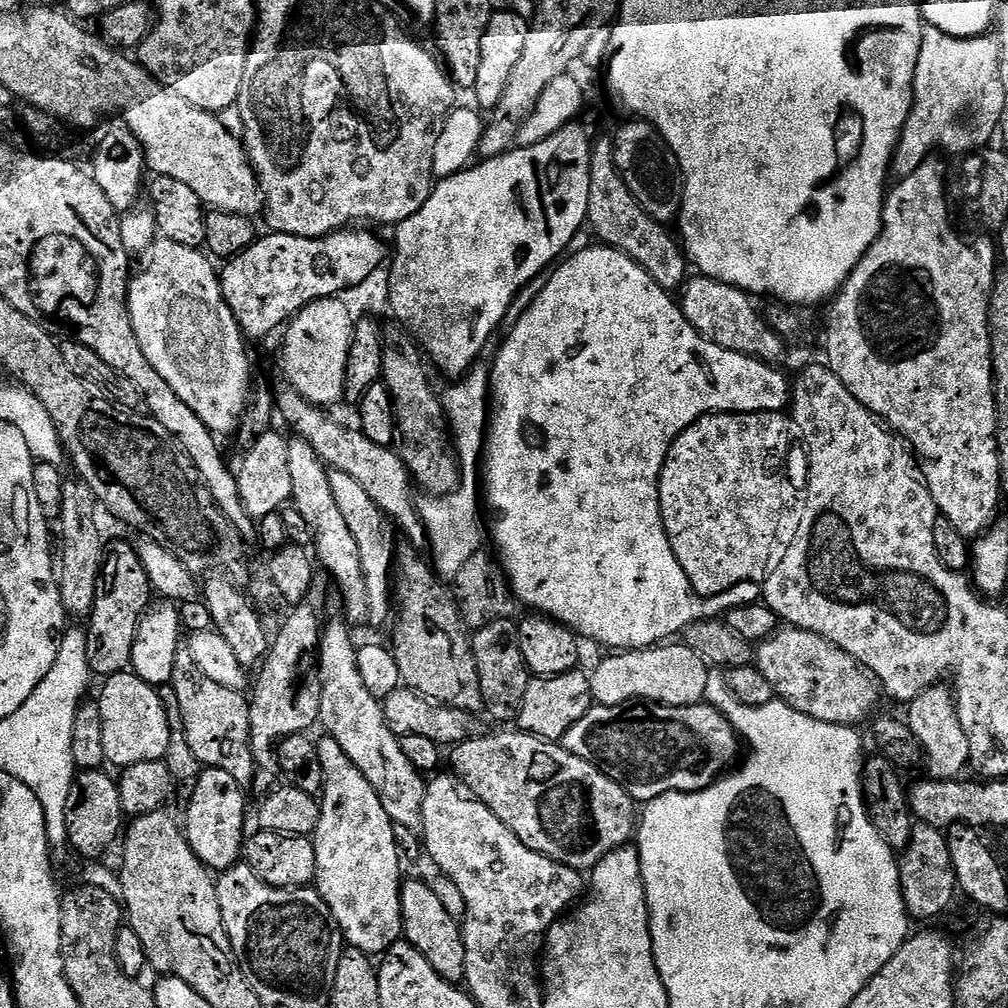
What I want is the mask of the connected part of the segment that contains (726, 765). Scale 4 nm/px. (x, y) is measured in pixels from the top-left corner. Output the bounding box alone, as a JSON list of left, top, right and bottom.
[566,702,742,802]

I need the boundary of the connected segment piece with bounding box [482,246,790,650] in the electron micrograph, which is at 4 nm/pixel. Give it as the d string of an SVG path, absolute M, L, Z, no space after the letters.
M593 246L569 255L548 276L546 290L534 298L518 326L507 329L504 345L493 362L490 423L482 448L484 496L496 511L496 525L492 530L490 528L490 540L496 543L495 551L504 575L512 585L513 597L519 603L521 600L528 610L565 624L585 641L605 644L608 650L654 648L679 637L694 622L723 617L725 601L718 596L699 596L690 586L682 566L678 566L674 550L670 550L660 513L660 475L670 446L694 421L717 412L784 412L790 404L790 380L776 371L780 370L773 365L755 360L753 356L731 352L707 336L700 336L698 330L690 326L673 293L658 286L658 282L654 282L654 278L626 254L607 246Z

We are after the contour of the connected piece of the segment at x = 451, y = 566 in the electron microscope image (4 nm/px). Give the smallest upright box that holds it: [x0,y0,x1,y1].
[419,490,486,582]

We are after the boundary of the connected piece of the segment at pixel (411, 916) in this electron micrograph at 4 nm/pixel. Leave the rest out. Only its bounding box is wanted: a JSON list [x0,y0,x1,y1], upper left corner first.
[400,879,466,982]

